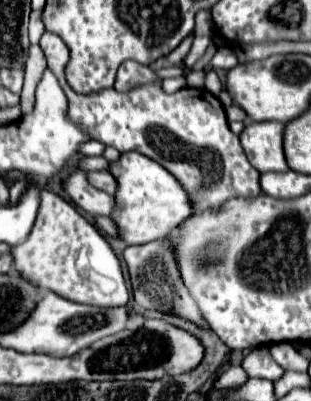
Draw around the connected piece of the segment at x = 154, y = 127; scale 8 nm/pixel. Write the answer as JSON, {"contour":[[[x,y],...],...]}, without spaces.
{"contour":[[[44,34],[40,40],[48,68],[56,74],[66,98],[68,118],[86,130],[92,140],[106,146],[114,146],[118,152],[136,150],[160,166],[164,166],[184,186],[192,202],[192,214],[216,208],[230,198],[258,196],[260,172],[250,166],[238,136],[228,128],[224,108],[220,100],[208,90],[182,88],[174,94],[166,94],[162,84],[144,84],[130,92],[116,92],[114,88],[100,90],[96,94],[74,92],[66,78],[64,66],[68,62],[68,48],[56,34]]]}

